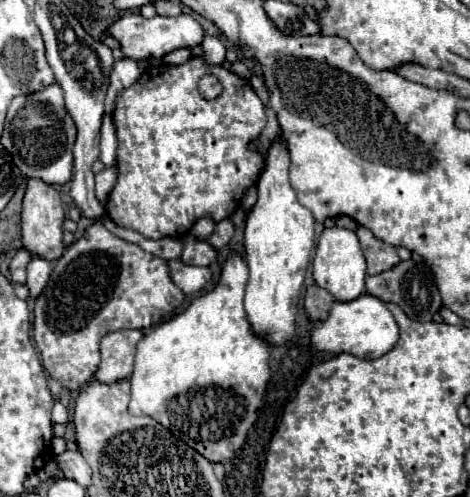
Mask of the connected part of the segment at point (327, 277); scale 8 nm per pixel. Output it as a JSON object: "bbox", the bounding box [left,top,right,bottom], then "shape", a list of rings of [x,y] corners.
{"bbox":[313,226,365,302],"shape":[[[337,226],[323,230],[313,258],[313,280],[319,288],[325,288],[337,302],[351,302],[365,292],[365,268],[365,256],[355,232]]]}

